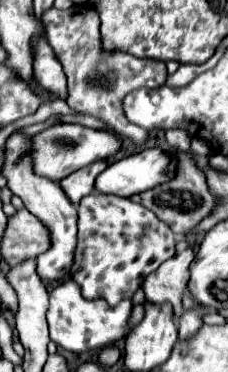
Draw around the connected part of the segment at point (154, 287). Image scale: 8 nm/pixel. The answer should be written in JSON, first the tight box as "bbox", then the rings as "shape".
{"bbox":[143,241,195,321],"shape":[[[179,241],[175,255],[169,261],[165,261],[161,269],[153,271],[143,283],[149,303],[173,305],[175,321],[179,321],[181,315],[185,313],[181,301],[183,301],[183,293],[187,293],[189,287],[189,265],[193,259],[195,259],[193,249],[189,249],[185,241]]]}

